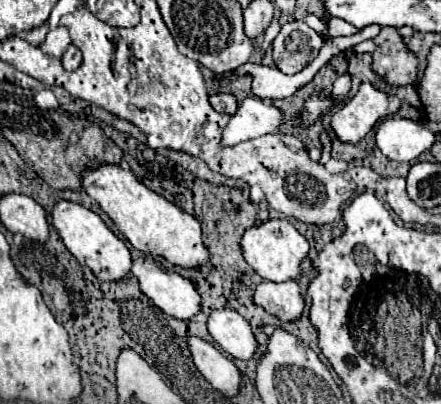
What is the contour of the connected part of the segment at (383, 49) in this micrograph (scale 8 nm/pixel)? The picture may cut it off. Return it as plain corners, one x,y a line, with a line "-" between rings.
381,28
375,38
379,50
373,52
373,70
387,78
393,86
413,84
417,80
419,58
407,50
397,28

